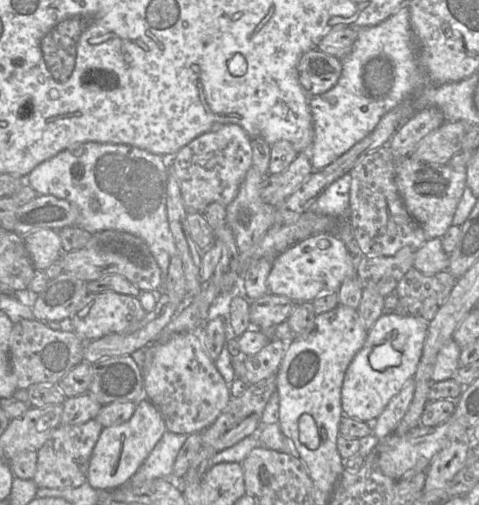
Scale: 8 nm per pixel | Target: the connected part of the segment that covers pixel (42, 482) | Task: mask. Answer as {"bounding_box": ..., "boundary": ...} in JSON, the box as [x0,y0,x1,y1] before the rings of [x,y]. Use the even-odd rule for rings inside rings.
{"bounding_box":[32,418,103,488],"boundary":[[[95,418],[78,425],[60,424],[37,450],[37,467],[32,480],[38,488],[76,488],[84,484],[93,449],[103,428]]]}

